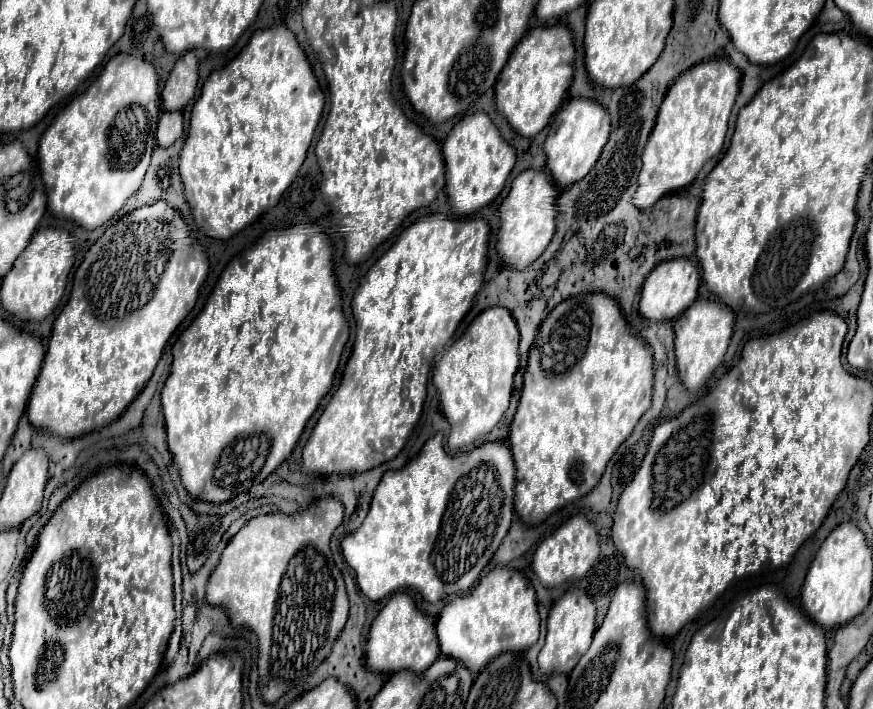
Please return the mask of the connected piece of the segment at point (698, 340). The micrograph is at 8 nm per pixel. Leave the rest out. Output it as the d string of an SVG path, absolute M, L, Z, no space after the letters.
M708 297L708 299L698 299L694 305L690 305L676 321L674 325L674 347L676 347L676 367L678 375L688 391L700 389L714 369L722 363L730 337L732 337L732 327L734 327L734 311L724 305L722 301Z

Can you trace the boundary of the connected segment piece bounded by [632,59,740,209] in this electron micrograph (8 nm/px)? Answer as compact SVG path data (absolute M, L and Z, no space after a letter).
M710 59L680 75L668 89L654 131L642 153L642 171L632 203L650 209L662 195L688 187L702 165L716 157L724 145L728 117L740 89L740 71L728 59Z

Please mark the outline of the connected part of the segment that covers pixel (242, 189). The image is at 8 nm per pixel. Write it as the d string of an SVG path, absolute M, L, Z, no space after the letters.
M274 25L274 27L268 27L268 29L258 29L250 43L240 51L240 55L230 61L226 67L214 71L204 87L202 87L202 95L200 99L194 103L192 107L192 119L190 119L190 129L188 129L188 137L184 141L184 147L182 147L182 153L180 153L180 177L182 177L182 183L184 183L184 193L186 193L186 201L190 203L192 207L192 213L194 213L194 219L198 223L198 227L208 235L208 237L214 237L214 239L230 239L232 235L236 235L238 231L242 231L244 227L248 227L250 223L254 223L264 211L268 211L270 207L274 207L282 193L290 187L290 183L296 179L296 173L298 169L302 167L304 159L306 159L306 151L312 143L312 137L314 137L314 131L320 123L320 117L322 117L322 109L324 109L324 93L320 91L318 87L318 79L302 51L302 47L298 45L294 33L284 27L284 25Z

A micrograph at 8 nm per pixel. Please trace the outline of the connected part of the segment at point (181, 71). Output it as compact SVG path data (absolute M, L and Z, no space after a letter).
M188 51L176 61L162 89L162 95L160 95L162 107L166 111L184 109L184 105L194 97L196 85L198 85L198 57L194 51Z

